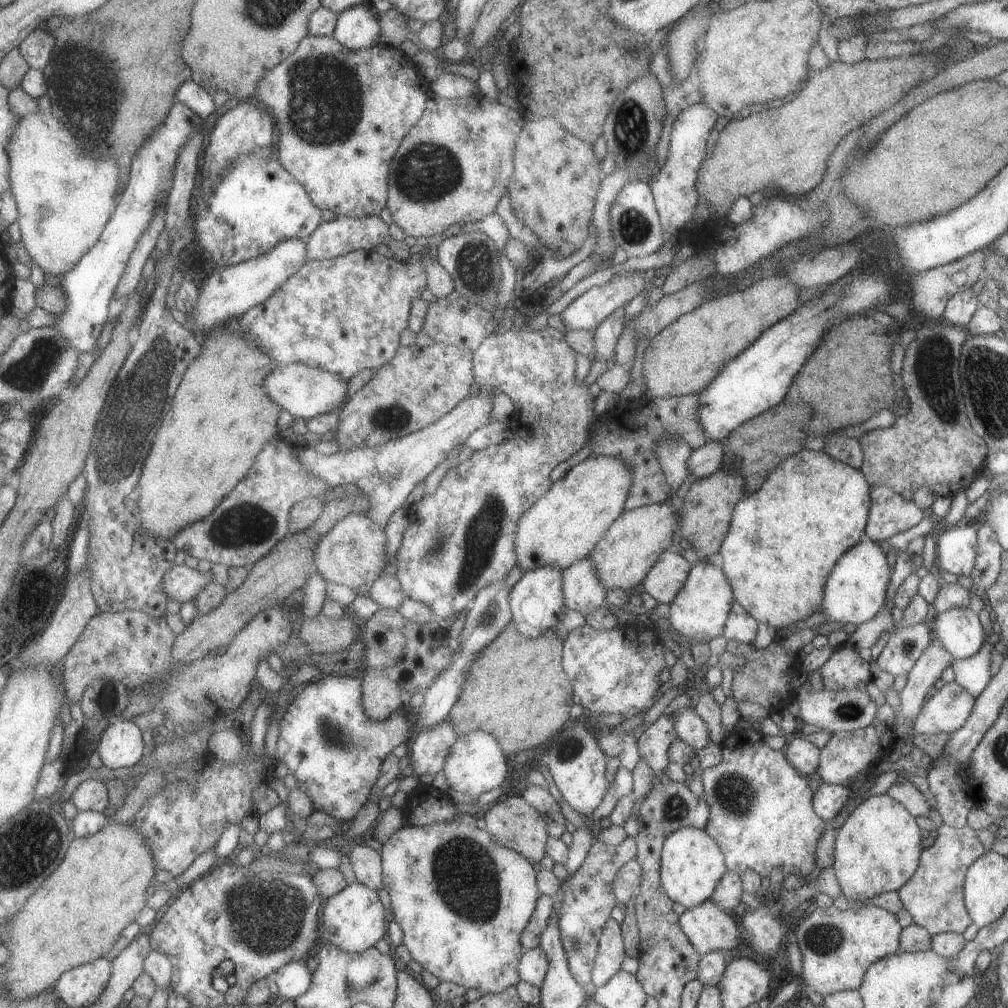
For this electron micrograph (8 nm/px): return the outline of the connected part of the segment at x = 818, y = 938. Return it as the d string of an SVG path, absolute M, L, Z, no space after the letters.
M834 905L818 907L800 922L795 930L803 968L802 985L821 995L832 995L844 990L857 990L862 985L868 968L883 957L900 952L902 928L896 915L881 907L850 905L842 911Z

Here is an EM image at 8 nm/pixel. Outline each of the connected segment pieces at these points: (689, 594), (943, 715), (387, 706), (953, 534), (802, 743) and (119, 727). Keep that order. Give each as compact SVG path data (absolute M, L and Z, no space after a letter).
M707 560L696 564L688 574L684 587L670 604L668 620L672 628L690 644L709 642L723 635L728 614L734 601L731 588L720 567L712 566Z
M955 681L944 684L924 704L913 725L916 733L936 735L958 731L970 717L976 700Z
M369 674L363 682L363 690L367 716L374 721L389 720L406 704L399 681L390 676Z
M976 525L948 526L946 532L938 536L938 568L960 577L973 572L977 554Z
M804 737L794 738L784 749L788 763L802 776L816 777L821 750Z
M130 720L111 722L99 744L99 754L110 769L134 767L144 760L144 730Z

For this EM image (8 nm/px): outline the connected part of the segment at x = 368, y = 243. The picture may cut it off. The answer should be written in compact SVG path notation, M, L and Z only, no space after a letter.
M382 216L368 217L339 217L336 221L324 222L314 235L308 240L310 262L316 260L336 259L351 254L359 249L374 251L380 244L388 245L392 242L392 230L384 222Z

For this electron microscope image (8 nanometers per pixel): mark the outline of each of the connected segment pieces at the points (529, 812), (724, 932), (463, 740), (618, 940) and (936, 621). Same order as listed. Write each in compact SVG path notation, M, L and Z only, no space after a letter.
M512 793L508 798L496 804L487 812L482 825L499 844L522 853L532 863L540 863L548 855L551 832L547 828L547 822L544 821L543 814L532 807L522 794Z
M710 899L687 909L679 917L679 924L700 956L711 951L732 951L742 942L741 930L734 918L719 910Z
M475 731L460 736L451 749L444 773L448 784L454 791L467 796L480 797L504 784L510 776L510 766L499 738L485 731Z
M609 919L601 936L599 951L592 972L592 983L596 987L603 986L622 970L625 958L625 947L621 934L621 924Z
M952 606L948 611L932 613L929 624L936 633L934 637L954 659L975 656L984 645L986 634L980 623L979 614L973 612L969 607Z

